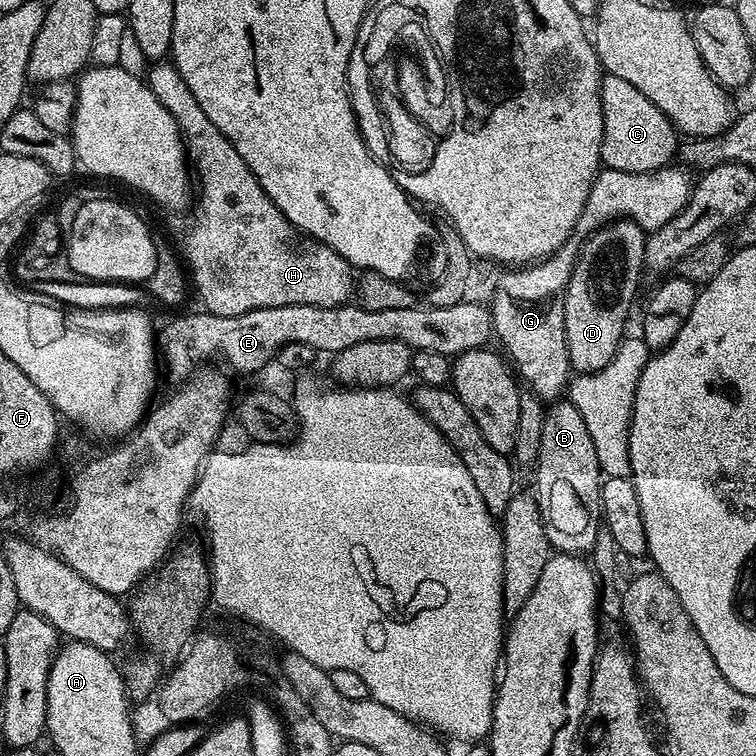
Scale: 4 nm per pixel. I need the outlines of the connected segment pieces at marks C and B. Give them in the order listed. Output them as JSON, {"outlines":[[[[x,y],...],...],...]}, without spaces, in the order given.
{"outlines":[[[[605,75],[600,81],[600,101],[602,102],[602,146],[600,163],[604,168],[619,172],[656,172],[665,167],[668,160],[677,155],[678,133],[676,127],[638,90],[630,86],[626,78]]],[[[566,398],[551,403],[544,414],[539,458],[534,465],[536,490],[545,532],[555,551],[572,555],[589,553],[595,544],[597,528],[602,520],[600,486],[602,473],[598,466],[590,430],[577,407]]]]}

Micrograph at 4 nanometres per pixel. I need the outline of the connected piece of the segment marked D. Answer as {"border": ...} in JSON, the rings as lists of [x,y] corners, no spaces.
{"border":[[[621,218],[596,229],[579,245],[576,265],[570,274],[568,289],[564,291],[566,346],[577,373],[606,366],[606,362],[614,358],[620,341],[625,339],[624,323],[640,284],[640,272],[645,271],[645,239],[646,233],[635,222]]]}

